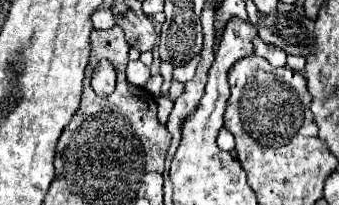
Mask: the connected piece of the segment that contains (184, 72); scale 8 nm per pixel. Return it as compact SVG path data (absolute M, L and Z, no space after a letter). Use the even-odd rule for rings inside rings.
M200 53L193 57L186 65L182 65L180 67L175 67L172 75L172 79L179 81L181 83L186 83L190 81L197 69L197 65L200 62Z

